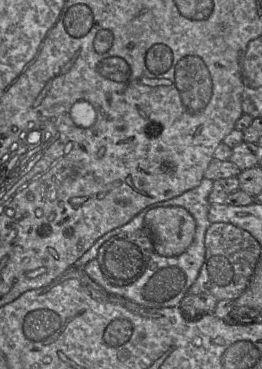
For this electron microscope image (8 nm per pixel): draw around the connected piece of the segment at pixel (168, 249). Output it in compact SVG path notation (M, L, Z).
M152 205L145 210L144 223L152 233L156 253L164 257L181 255L194 240L196 221L183 207Z

